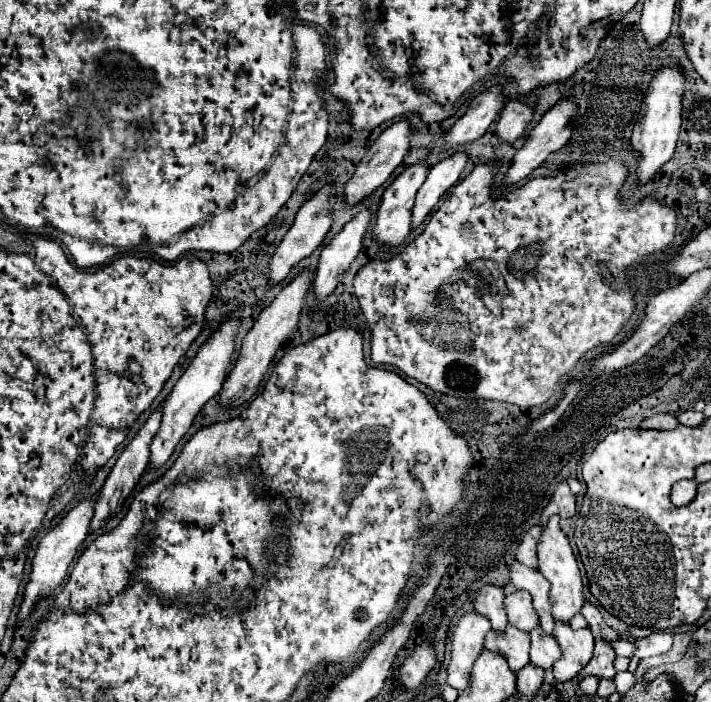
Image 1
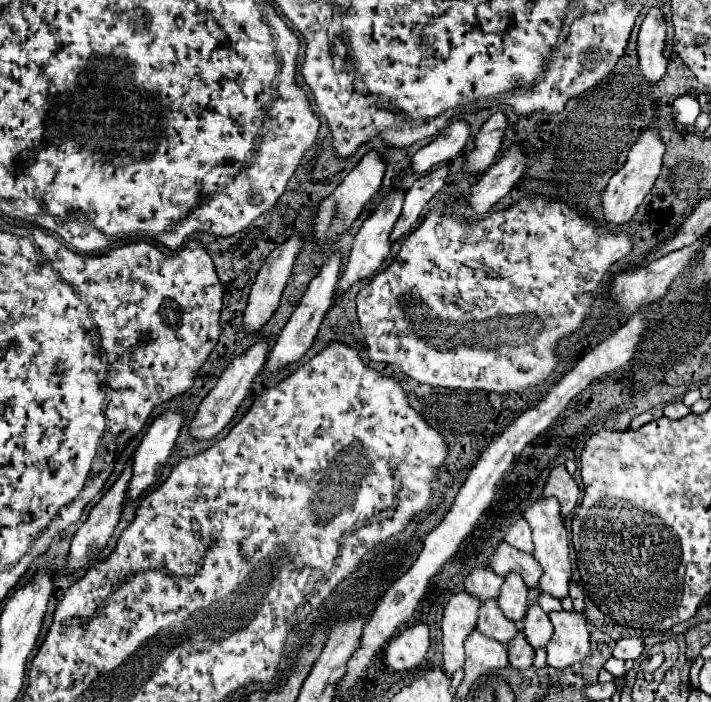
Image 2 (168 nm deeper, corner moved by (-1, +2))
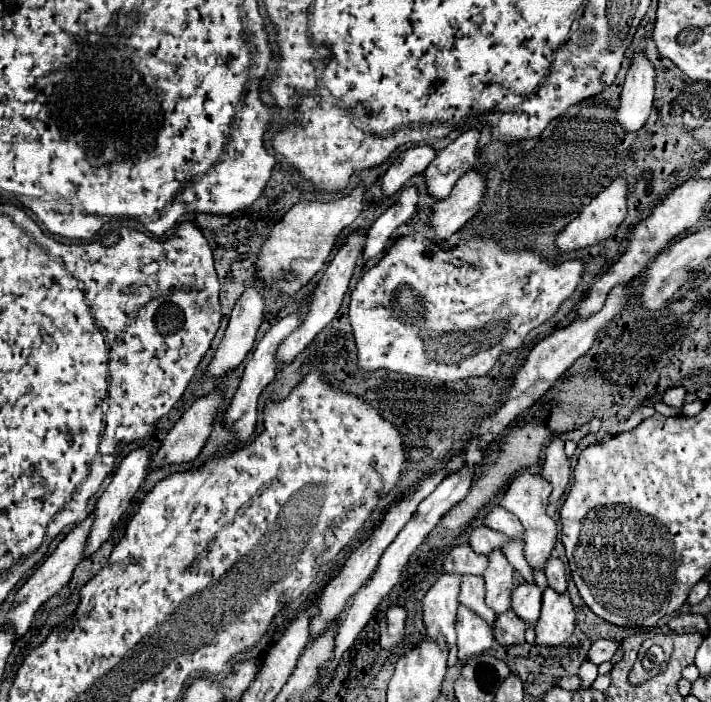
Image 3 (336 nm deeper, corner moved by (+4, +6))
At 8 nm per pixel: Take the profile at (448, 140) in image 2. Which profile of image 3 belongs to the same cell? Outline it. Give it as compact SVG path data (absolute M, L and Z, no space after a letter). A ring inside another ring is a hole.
M413 146L401 152L397 160L391 164L391 168L387 170L387 174L383 176L383 182L381 182L383 196L391 198L397 190L403 188L403 184L411 176L421 174L427 168L427 162L431 162L433 158L435 158L435 152L429 146Z

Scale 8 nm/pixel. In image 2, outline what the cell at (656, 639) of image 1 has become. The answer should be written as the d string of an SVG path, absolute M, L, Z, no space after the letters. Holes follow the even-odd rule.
M620 638L616 642L616 648L612 656L620 660L636 660L644 652L644 640L642 638Z

